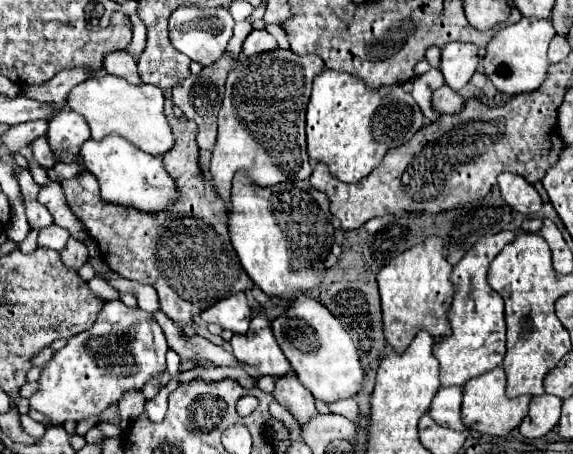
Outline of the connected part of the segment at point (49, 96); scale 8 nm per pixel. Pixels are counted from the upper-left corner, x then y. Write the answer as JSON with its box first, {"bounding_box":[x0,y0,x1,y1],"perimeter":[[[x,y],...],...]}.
{"bounding_box":[27,68,95,114],"perimeter":[[[73,68],[73,70],[61,70],[53,80],[41,84],[41,86],[27,86],[27,96],[41,100],[49,106],[55,108],[55,114],[63,108],[63,102],[67,98],[67,94],[71,92],[71,88],[79,82],[83,82],[85,78],[93,76],[95,70],[91,68]]]}

